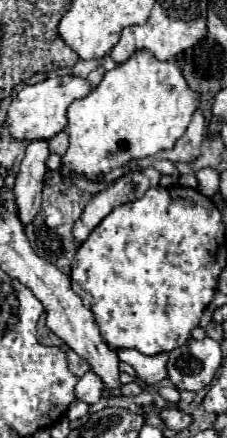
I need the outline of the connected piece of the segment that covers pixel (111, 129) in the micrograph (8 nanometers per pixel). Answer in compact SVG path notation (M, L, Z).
M150 51L134 53L126 63L116 65L104 75L90 95L74 101L68 107L66 133L70 137L70 149L62 157L62 173L86 175L96 181L102 173L122 167L132 159L156 155L158 151L172 149L174 143L184 135L194 111L200 107L200 93L188 87L180 67L172 61L158 61Z

